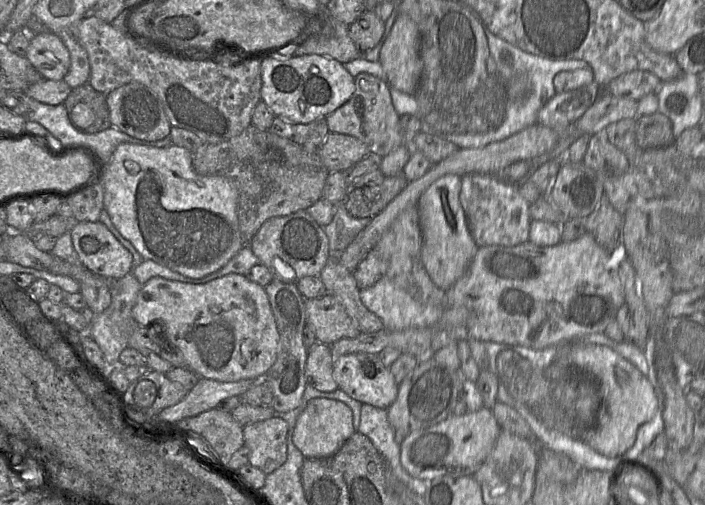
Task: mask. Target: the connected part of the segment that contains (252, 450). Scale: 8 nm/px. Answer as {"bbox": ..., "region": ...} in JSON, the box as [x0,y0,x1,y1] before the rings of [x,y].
{"bbox":[243,417,288,474],"region":[[[273,417],[243,426],[244,445],[249,448],[249,464],[269,474],[287,459],[288,424]]]}

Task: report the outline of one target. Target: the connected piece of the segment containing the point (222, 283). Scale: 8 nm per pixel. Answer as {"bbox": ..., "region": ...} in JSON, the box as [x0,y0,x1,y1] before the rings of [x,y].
{"bbox":[132,273,280,382],"region":[[[230,273],[200,284],[168,280],[160,276],[152,277],[141,286],[136,298],[136,303],[132,309],[132,315],[139,326],[157,326],[162,331],[166,340],[182,355],[186,361],[187,367],[204,378],[222,382],[235,382],[243,379],[262,379],[277,358],[280,336],[271,310],[268,295],[263,286],[249,280],[242,274]]]}

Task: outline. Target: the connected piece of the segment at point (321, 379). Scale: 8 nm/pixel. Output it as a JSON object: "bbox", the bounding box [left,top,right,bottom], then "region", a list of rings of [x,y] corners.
{"bbox":[305,343,338,392],"region":[[[316,343],[308,348],[305,376],[308,385],[321,392],[332,392],[338,389],[333,378],[334,358],[327,344]]]}

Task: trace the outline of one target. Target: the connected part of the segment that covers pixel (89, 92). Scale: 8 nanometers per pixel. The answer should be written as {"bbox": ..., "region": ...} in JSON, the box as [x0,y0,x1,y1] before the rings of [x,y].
{"bbox":[63,82,112,133],"region":[[[89,82],[72,88],[63,103],[70,121],[79,131],[83,133],[98,133],[112,126],[106,95],[107,94],[95,90]]]}

